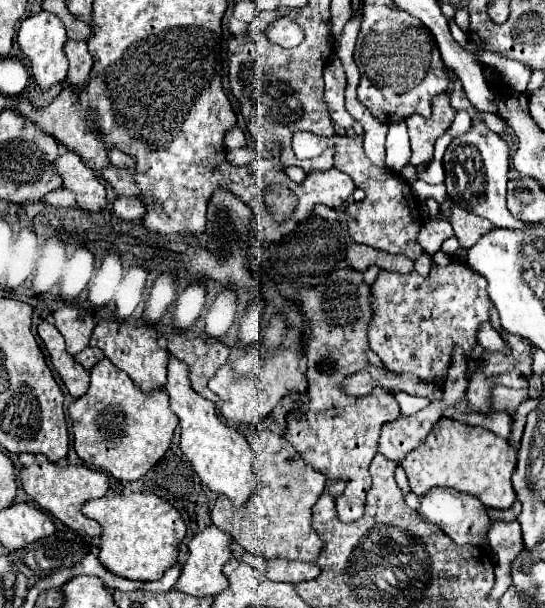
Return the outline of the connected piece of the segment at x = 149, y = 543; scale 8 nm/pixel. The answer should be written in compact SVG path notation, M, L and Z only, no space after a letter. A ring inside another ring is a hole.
M152 492L116 494L112 498L106 496L86 502L82 512L100 522L104 528L100 560L110 572L130 580L156 580L164 576L168 566L178 562L178 546L186 536L186 524L182 514L160 496Z

